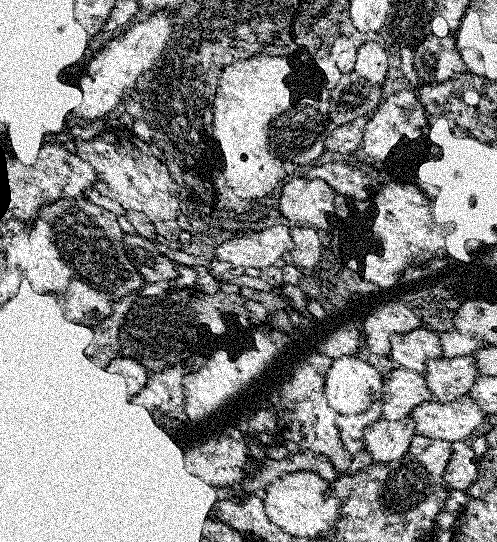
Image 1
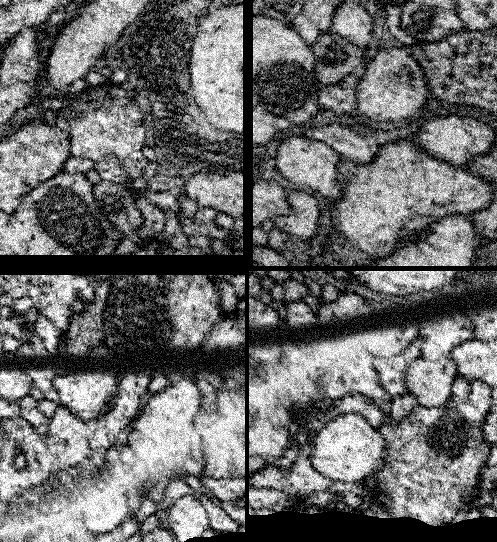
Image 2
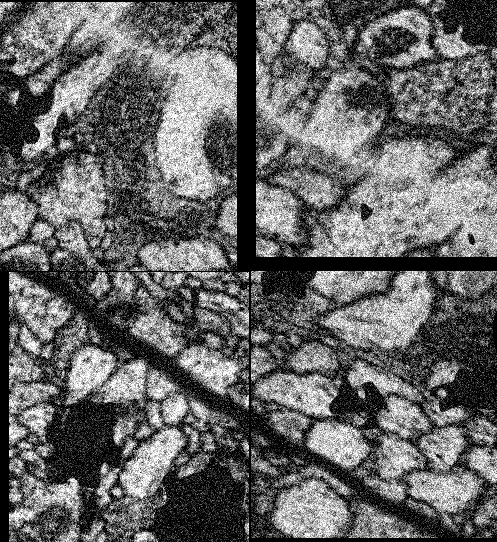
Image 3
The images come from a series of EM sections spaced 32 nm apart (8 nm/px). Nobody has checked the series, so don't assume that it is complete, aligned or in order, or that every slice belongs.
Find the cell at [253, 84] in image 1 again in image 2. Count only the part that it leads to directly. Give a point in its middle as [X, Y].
[257, 76]

